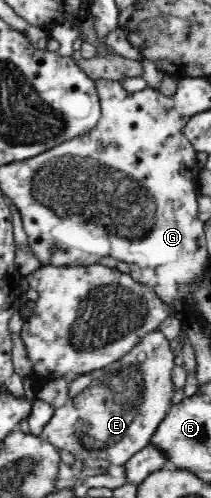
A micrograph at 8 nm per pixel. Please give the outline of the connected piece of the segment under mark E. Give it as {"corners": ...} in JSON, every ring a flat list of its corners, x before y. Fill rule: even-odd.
{"corners":[[160,328,147,333,143,338,119,360,109,366,97,368,91,372,78,375,67,383,69,398,67,404,56,408,53,418,45,425,41,438,48,440,53,447,67,451,75,460,108,460,111,465,123,465,131,456,143,450,150,444,151,436,155,434,159,423,166,417,167,408,171,408,175,389,173,385,173,368,175,356,169,345,169,340]]}

